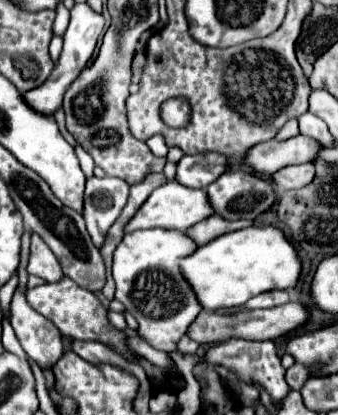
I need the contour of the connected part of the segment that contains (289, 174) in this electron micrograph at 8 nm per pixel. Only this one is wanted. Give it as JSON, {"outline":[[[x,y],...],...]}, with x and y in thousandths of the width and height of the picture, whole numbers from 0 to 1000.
{"outline":[[[908,390],[885,400],[843,400],[837,410],[814,414],[802,434],[825,458],[873,458],[873,453],[896,453],[920,443],[926,424],[932,424],[932,400]]]}

